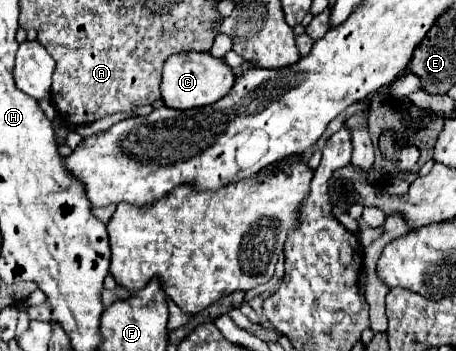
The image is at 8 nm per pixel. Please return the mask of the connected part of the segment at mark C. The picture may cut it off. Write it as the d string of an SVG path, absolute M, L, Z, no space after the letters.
M177 53L171 55L163 65L163 79L161 79L161 99L165 107L171 109L193 109L193 107L205 107L221 97L225 97L233 87L235 75L231 73L229 65L223 59L215 59L209 55L197 55L197 53Z

